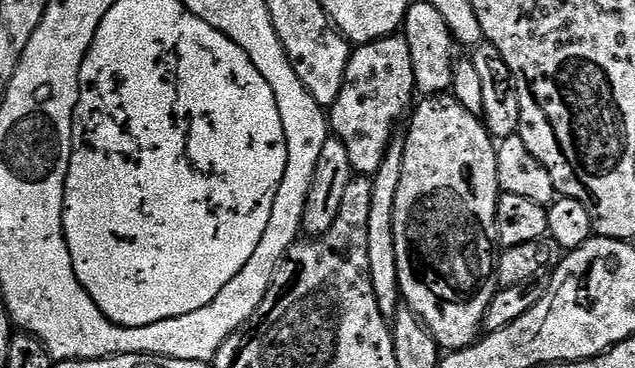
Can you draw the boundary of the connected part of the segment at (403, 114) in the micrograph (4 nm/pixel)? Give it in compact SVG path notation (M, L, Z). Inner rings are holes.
M395 33L351 50L344 89L328 108L328 127L333 138L344 141L357 174L372 177L380 169L390 138L396 134L394 126L407 118L415 99L412 49L405 34Z

